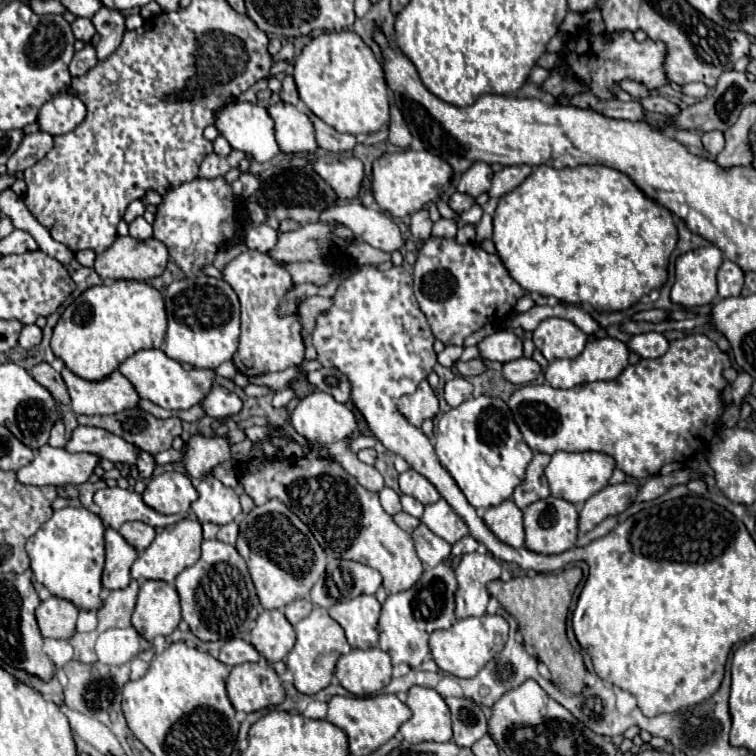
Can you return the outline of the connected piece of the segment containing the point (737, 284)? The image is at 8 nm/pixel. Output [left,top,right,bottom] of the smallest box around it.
[718,259,744,297]

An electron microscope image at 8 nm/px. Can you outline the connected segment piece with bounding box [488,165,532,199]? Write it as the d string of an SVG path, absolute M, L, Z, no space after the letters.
M516 165L516 167L502 167L498 173L494 173L492 189L488 191L490 197L502 197L516 189L528 175L532 173L530 165Z

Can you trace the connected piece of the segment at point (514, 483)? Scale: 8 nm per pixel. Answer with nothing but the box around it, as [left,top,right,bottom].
[436,397,534,507]

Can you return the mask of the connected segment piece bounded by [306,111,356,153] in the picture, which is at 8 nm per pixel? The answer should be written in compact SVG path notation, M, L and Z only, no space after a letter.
M306 111L308 117L314 123L314 133L316 133L316 143L326 149L326 151L334 151L334 153L342 153L342 151L352 151L352 147L356 145L356 139L352 135L346 133L338 133L336 129L332 129L330 125L326 125L324 121L320 121L316 115L312 115L310 111Z

